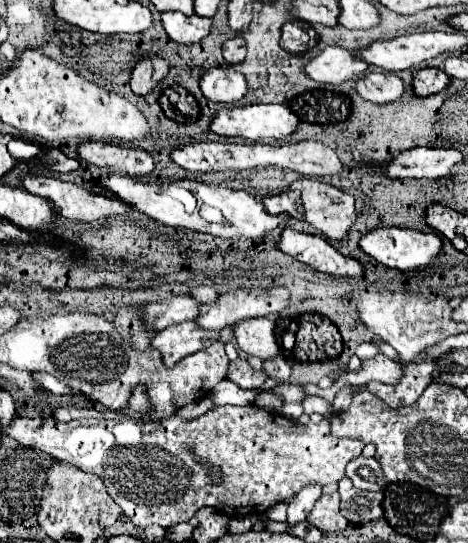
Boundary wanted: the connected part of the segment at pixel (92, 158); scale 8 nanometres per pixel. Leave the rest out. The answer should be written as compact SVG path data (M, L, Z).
M85 142L77 152L85 162L125 176L145 176L155 170L155 162L145 150L123 148L105 142Z

